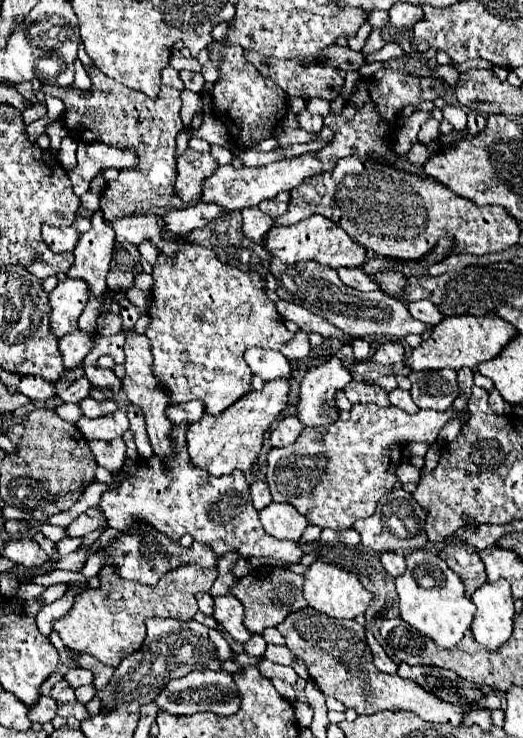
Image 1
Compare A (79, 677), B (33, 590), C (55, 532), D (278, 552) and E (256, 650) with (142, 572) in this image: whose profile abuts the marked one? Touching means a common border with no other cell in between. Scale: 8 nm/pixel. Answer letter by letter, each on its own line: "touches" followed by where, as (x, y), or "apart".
A: apart
B: apart
C: apart
D: touches (155, 530)
E: apart

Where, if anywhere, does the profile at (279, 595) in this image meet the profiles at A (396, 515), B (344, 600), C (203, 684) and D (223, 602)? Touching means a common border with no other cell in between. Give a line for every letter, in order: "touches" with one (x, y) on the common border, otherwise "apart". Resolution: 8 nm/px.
A: apart
B: touches (302, 591)
C: apart
D: touches (242, 613)

